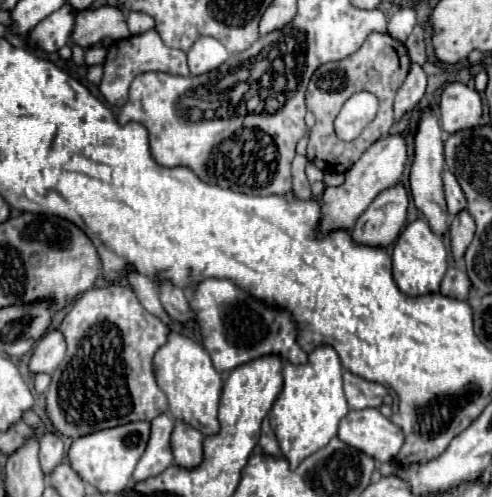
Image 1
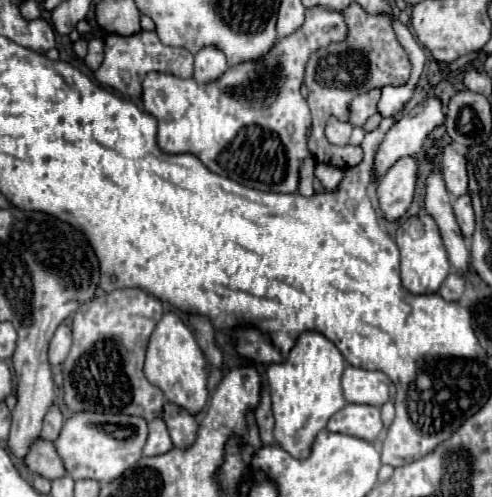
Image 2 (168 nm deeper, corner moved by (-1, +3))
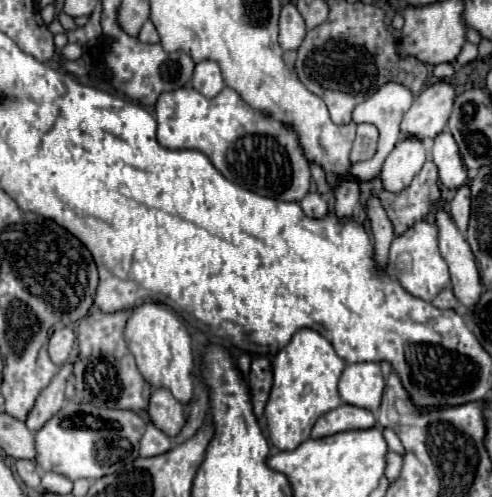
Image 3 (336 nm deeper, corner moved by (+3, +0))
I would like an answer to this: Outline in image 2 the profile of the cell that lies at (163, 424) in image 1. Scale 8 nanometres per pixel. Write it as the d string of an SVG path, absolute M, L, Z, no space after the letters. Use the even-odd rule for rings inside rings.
M153 419L149 423L149 437L147 437L147 443L143 447L143 455L155 457L155 455L163 455L171 449L173 449L173 443L171 443L165 421L163 419Z

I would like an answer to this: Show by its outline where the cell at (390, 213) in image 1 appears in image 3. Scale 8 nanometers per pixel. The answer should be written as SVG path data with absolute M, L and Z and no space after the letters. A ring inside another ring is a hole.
M415 136L401 138L395 144L393 152L387 156L381 170L381 180L385 184L385 190L401 192L401 188L409 186L413 176L421 170L427 158L425 152L427 152L427 146L423 140Z

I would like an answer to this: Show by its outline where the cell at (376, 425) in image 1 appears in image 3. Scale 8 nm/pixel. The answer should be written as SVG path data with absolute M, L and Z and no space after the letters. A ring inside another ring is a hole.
M341 404L335 410L329 410L327 414L323 414L315 422L311 430L311 438L323 438L323 436L331 436L337 432L371 428L371 426L377 426L373 412L359 408L359 406L351 406L351 404Z

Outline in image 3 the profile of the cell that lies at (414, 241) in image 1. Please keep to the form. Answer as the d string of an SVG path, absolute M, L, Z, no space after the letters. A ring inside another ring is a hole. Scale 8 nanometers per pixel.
M421 220L413 224L405 234L397 236L391 242L391 254L389 254L389 264L387 272L399 280L399 284L413 296L431 302L443 288L449 286L449 270L445 260L439 254L437 246L437 226L429 224L427 220Z

